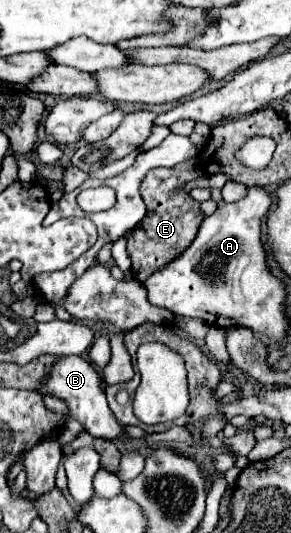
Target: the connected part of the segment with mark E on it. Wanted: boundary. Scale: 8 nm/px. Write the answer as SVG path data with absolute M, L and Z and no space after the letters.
M188 159L188 163L180 163L170 169L152 169L148 173L148 179L144 179L142 187L142 199L148 213L146 217L126 235L128 239L128 255L132 259L132 275L136 281L144 283L152 273L166 267L170 261L174 261L180 253L184 253L186 247L196 239L196 233L200 229L200 223L204 221L204 213L200 209L200 203L192 199L188 191L184 191L184 185L198 179L202 175L200 165L196 159Z

